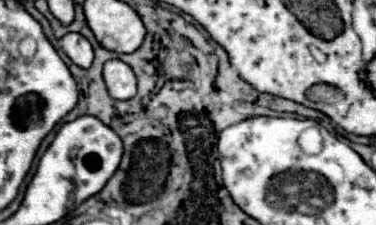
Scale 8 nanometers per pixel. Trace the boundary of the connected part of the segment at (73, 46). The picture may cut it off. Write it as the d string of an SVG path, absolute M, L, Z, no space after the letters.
M66 34L60 40L60 46L64 50L64 54L80 68L90 68L92 60L94 60L94 52L90 42L82 36L82 34Z

